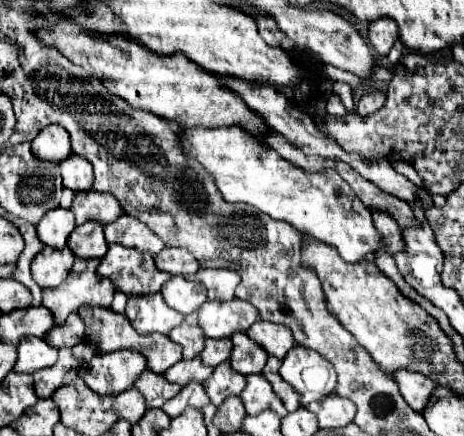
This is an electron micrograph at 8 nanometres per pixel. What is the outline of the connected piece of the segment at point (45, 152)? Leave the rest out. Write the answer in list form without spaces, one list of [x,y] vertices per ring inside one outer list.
[[[59,124],[45,126],[37,134],[37,138],[31,142],[31,150],[33,150],[35,158],[59,164],[59,162],[63,162],[65,158],[71,156],[69,132]]]

